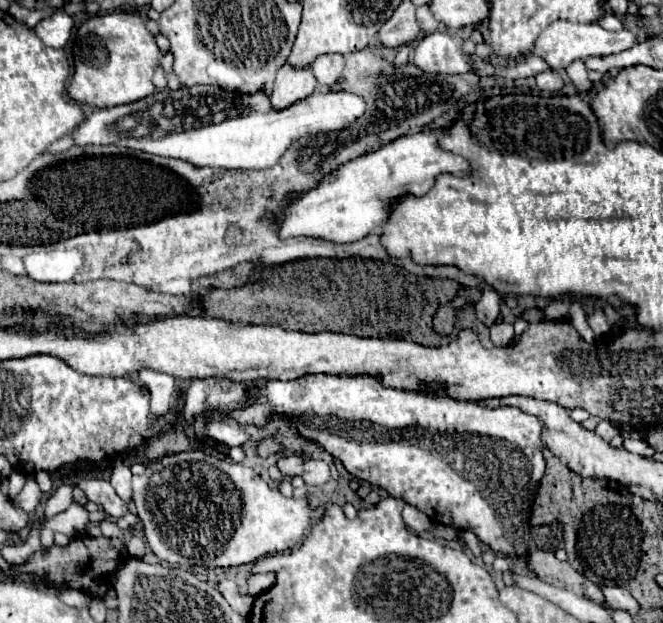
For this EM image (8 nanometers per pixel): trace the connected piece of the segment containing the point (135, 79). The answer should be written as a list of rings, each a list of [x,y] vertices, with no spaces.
[[[138,11],[104,12],[90,15],[73,37],[73,79],[67,93],[73,101],[91,107],[115,107],[149,97],[155,91],[151,83],[155,67],[161,63],[161,51],[155,37],[147,31]]]

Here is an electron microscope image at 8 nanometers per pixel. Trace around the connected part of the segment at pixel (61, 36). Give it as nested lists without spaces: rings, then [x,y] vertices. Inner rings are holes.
[[[55,11],[53,15],[37,23],[33,27],[33,33],[49,47],[65,47],[65,43],[71,37],[71,29],[73,29],[73,19],[65,11]]]

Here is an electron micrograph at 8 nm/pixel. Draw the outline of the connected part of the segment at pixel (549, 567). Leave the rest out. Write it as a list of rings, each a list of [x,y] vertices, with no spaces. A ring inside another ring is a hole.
[[[541,549],[531,551],[529,559],[527,559],[527,565],[545,583],[567,589],[567,591],[571,591],[579,597],[587,597],[591,601],[597,601],[603,607],[609,607],[605,603],[605,597],[603,597],[601,589],[595,583],[585,579],[581,573],[577,573],[567,561],[557,561],[551,551],[541,551]]]

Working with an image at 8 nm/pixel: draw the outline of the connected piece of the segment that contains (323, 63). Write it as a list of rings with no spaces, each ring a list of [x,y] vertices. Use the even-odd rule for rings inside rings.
[[[327,53],[327,55],[319,55],[313,63],[311,63],[311,69],[317,77],[317,81],[321,85],[333,85],[341,71],[343,71],[343,65],[345,65],[345,59],[343,55],[339,53]]]

